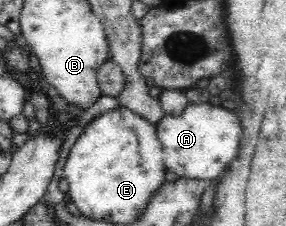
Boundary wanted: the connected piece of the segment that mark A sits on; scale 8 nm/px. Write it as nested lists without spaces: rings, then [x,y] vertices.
[[[189,103],[181,114],[165,114],[156,125],[156,134],[162,145],[164,166],[177,173],[179,178],[213,180],[217,173],[225,171],[233,153],[237,153],[237,137],[241,137],[241,125],[231,111],[213,107],[209,103]]]

